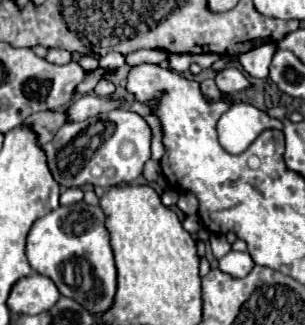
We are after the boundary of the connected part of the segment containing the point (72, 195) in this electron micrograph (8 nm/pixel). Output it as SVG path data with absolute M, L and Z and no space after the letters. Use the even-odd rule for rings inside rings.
M68 188L60 195L61 205L72 205L83 200L84 192L80 188Z

